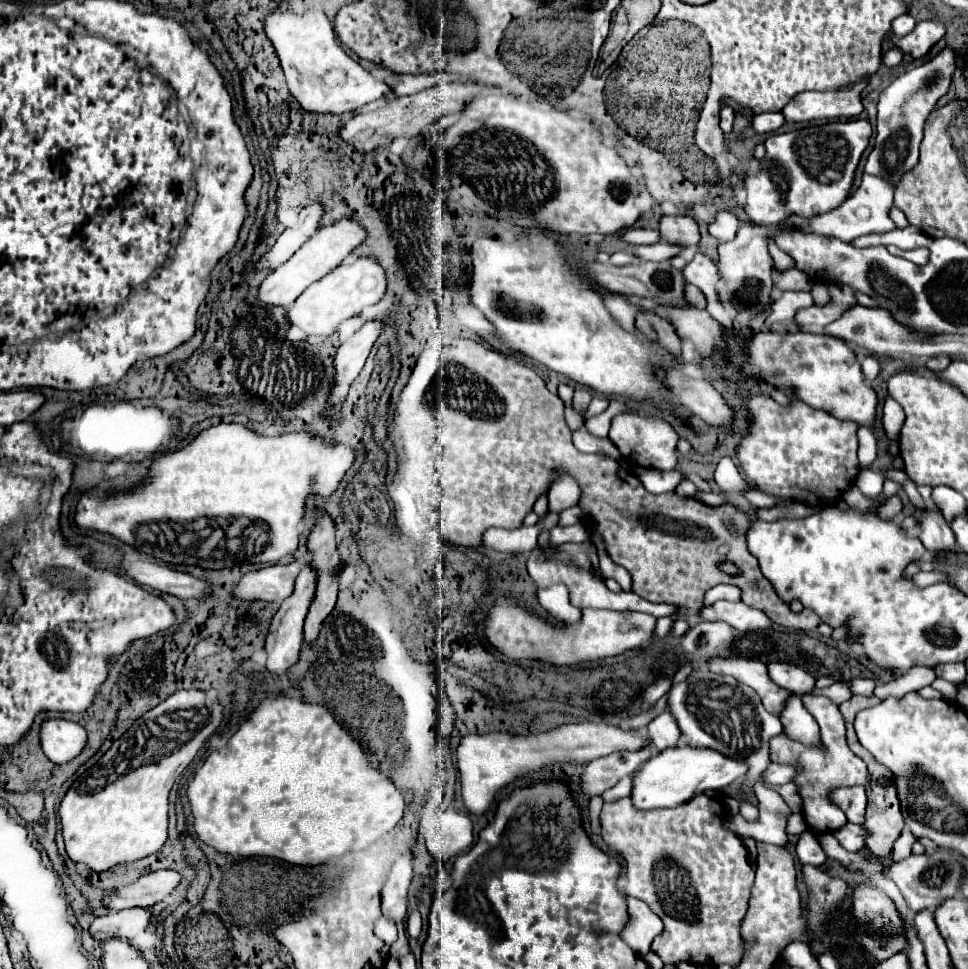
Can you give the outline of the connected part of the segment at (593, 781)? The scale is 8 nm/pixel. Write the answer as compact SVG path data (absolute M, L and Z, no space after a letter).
M651 743L636 752L617 752L605 759L591 761L583 773L583 791L589 797L595 797L605 789L611 789L617 781L631 775L651 757L650 746Z

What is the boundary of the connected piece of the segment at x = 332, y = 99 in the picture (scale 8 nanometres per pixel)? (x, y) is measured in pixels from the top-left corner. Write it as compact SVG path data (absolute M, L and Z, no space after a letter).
M317 9L305 11L303 15L271 13L265 21L265 31L279 55L287 87L305 111L345 113L363 107L365 103L385 99L385 95L391 93L383 81L377 81L339 47L329 19Z

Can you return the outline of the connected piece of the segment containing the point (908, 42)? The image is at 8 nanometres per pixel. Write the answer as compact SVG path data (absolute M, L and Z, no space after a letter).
M919 21L915 25L915 29L911 33L907 33L905 37L897 37L895 33L889 33L885 37L885 43L887 43L887 47L901 49L917 59L917 57L927 55L927 51L945 35L945 29L947 29L945 23Z

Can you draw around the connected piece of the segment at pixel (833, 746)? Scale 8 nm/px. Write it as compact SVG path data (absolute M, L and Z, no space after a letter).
M805 695L801 701L805 709L819 723L821 747L807 747L799 741L789 739L785 733L781 733L769 741L769 755L773 763L795 765L799 769L797 777L793 777L793 783L797 783L799 795L803 799L803 819L807 827L813 829L817 835L833 833L835 829L841 829L847 823L847 819L845 819L845 813L831 801L829 791L835 791L837 787L867 785L867 765L847 747L843 715L837 703L833 703L823 695Z

